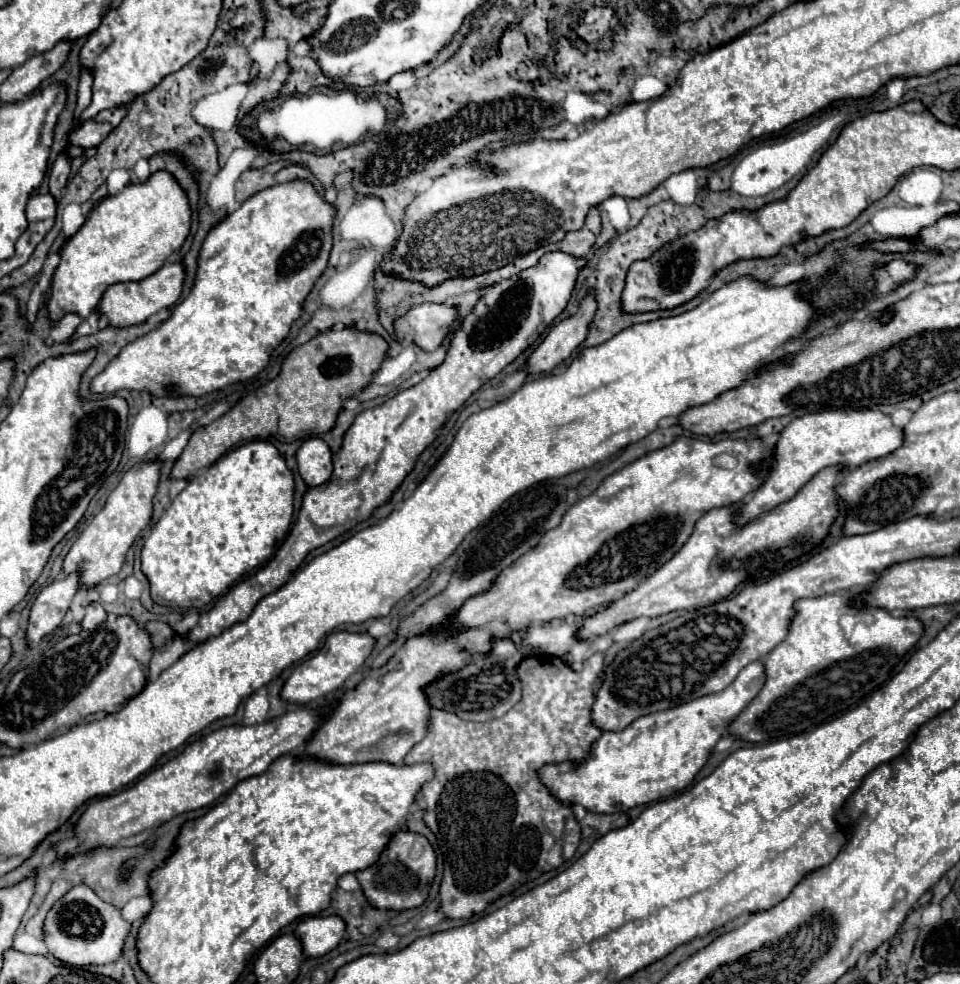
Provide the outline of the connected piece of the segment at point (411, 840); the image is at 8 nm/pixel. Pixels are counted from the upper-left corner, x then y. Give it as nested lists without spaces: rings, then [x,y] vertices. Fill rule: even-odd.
[[[401,830],[393,836],[391,844],[383,850],[381,858],[371,868],[357,872],[357,880],[361,882],[367,900],[375,908],[407,910],[417,908],[425,902],[429,886],[435,878],[435,870],[437,870],[437,854],[431,842],[421,834]]]

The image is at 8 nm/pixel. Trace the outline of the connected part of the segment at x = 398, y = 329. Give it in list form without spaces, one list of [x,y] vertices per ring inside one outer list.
[[[419,304],[407,314],[393,320],[397,340],[405,340],[411,334],[411,342],[421,350],[435,350],[449,334],[455,320],[455,308],[443,304]]]

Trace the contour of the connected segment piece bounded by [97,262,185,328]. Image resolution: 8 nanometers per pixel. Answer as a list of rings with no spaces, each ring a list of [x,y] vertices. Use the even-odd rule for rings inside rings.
[[[165,264],[161,270],[151,274],[149,278],[143,278],[141,282],[119,282],[109,286],[105,294],[101,296],[101,302],[97,306],[97,312],[107,318],[107,324],[113,328],[127,328],[135,324],[143,324],[149,316],[155,312],[173,306],[179,300],[179,294],[183,290],[185,280],[185,268],[183,264]]]

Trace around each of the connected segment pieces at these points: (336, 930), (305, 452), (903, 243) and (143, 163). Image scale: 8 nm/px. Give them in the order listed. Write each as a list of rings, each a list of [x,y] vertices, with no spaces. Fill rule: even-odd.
[[[309,916],[305,918],[297,930],[297,938],[303,944],[303,952],[311,958],[319,958],[341,942],[345,934],[345,922],[339,916]]]
[[[307,438],[297,450],[297,468],[309,488],[321,486],[331,478],[331,450],[321,438]]]
[[[883,240],[883,242],[871,242],[869,248],[881,250],[881,252],[907,252],[907,250],[915,250],[917,242],[911,240]]]
[[[141,158],[135,166],[133,166],[133,170],[131,170],[131,182],[145,182],[147,178],[151,176],[151,172],[149,172],[149,164],[147,164],[147,160],[145,158]]]

